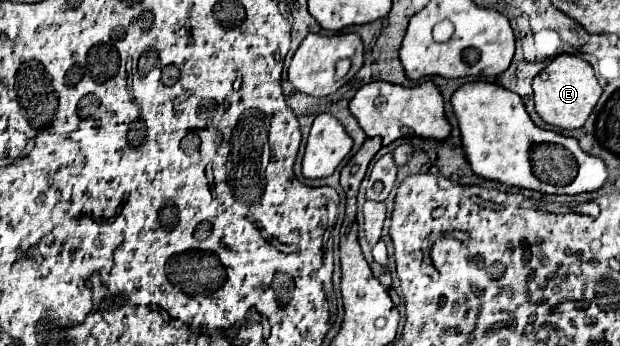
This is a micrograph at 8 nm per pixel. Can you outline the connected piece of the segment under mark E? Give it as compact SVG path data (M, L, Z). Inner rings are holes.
M561 53L557 55L535 79L533 79L533 97L535 97L535 111L539 117L561 129L579 129L585 125L587 117L591 115L595 103L599 101L601 95L601 85L593 73L593 67L575 57Z

